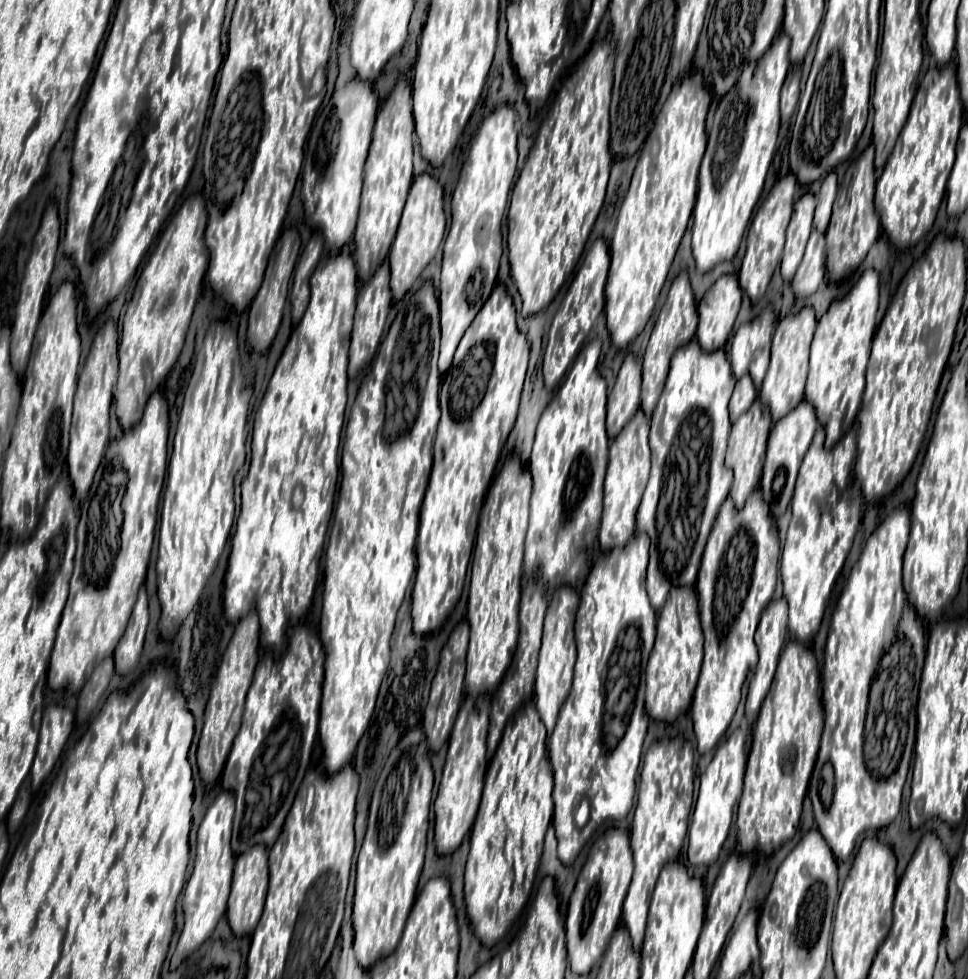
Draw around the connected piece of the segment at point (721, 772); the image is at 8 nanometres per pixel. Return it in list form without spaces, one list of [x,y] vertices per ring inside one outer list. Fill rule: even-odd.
[[[735,730],[727,740],[723,740],[707,766],[705,774],[701,776],[701,788],[699,788],[699,798],[695,804],[695,812],[689,824],[689,862],[693,866],[709,866],[713,864],[721,848],[729,836],[731,820],[733,820],[733,808],[741,796],[743,790],[743,774],[745,774],[745,734],[741,730]]]

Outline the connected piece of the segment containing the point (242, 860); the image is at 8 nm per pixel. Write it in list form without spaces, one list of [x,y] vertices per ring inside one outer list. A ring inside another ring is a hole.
[[[253,846],[249,852],[241,854],[235,862],[235,872],[233,872],[233,886],[231,886],[231,896],[229,896],[229,908],[227,908],[227,922],[237,936],[247,936],[253,934],[257,928],[257,922],[263,914],[265,906],[265,894],[269,886],[269,868],[267,868],[267,848],[265,846]]]

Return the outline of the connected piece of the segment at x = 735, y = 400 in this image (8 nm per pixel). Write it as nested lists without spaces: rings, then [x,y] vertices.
[[[743,376],[741,380],[737,380],[731,402],[729,402],[729,412],[731,412],[731,422],[735,422],[741,414],[745,414],[745,410],[749,410],[749,406],[755,402],[757,398],[757,390],[753,386],[753,380],[747,376]]]

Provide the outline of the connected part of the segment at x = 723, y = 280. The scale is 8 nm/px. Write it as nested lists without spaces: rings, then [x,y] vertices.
[[[721,276],[699,302],[697,342],[705,352],[725,346],[729,332],[739,314],[743,292],[735,276]]]

